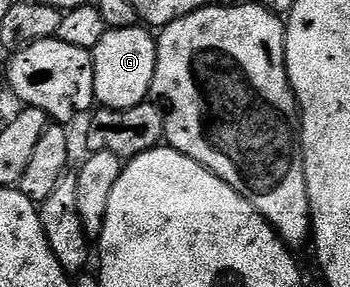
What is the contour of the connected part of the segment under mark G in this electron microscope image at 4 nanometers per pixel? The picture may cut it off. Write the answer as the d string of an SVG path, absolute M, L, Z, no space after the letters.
M146 27L107 29L104 39L94 48L94 100L104 109L127 109L149 98L152 75L156 75L155 34Z

